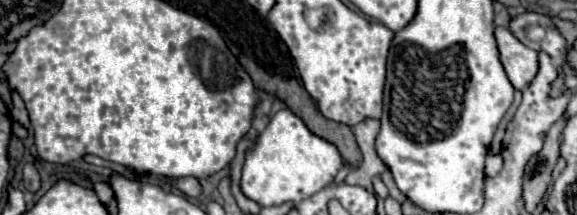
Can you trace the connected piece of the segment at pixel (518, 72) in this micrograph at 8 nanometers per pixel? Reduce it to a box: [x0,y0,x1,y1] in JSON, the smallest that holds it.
[496,28,538,90]

